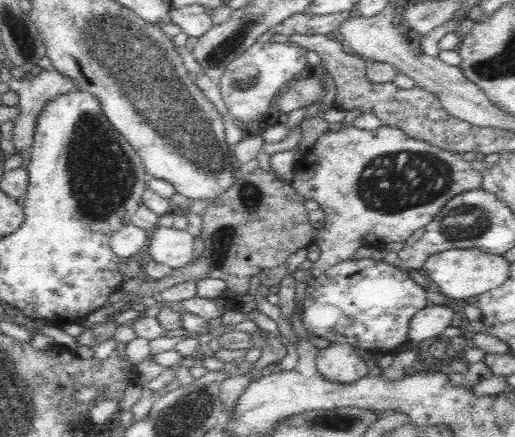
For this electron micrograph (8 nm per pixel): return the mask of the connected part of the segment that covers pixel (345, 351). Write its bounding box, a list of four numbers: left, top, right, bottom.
[316,342,369,385]

